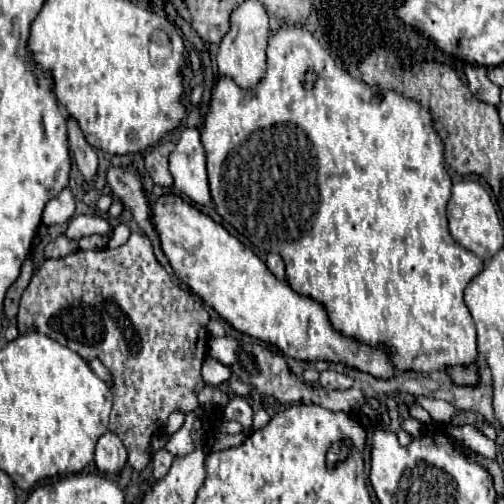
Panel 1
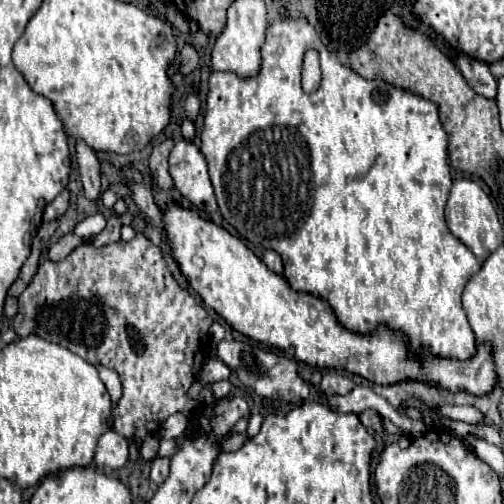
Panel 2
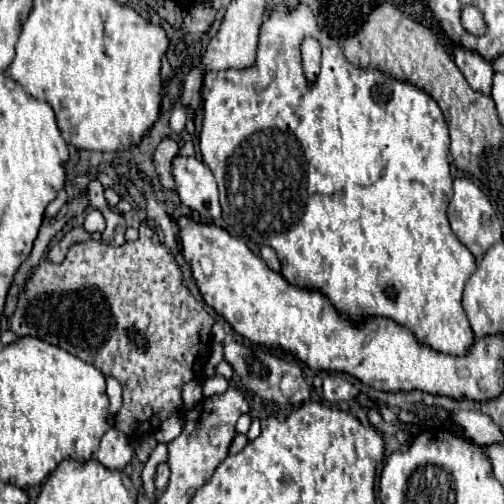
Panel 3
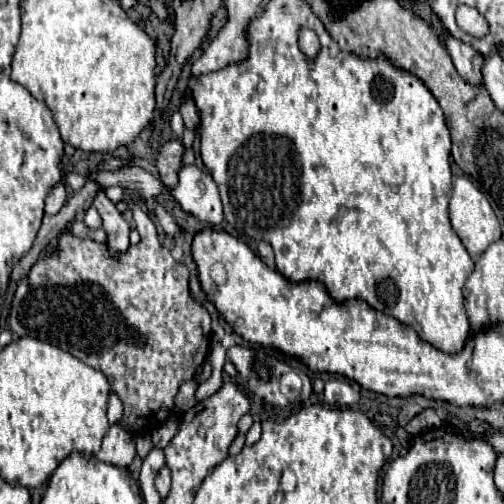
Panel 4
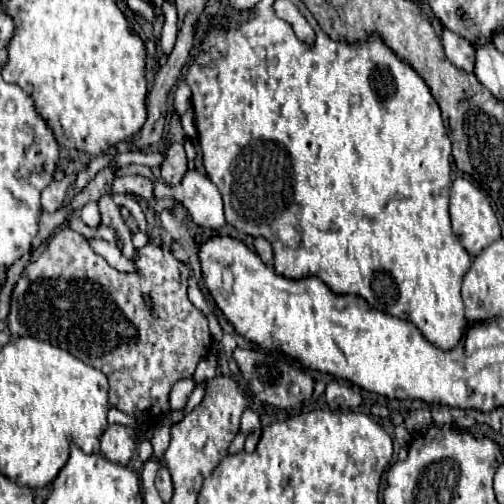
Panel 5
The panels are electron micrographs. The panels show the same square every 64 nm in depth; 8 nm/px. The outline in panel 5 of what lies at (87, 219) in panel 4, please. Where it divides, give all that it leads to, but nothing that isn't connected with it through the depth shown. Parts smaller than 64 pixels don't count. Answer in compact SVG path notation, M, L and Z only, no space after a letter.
M88 202L82 210L80 210L80 218L84 220L84 224L88 224L90 228L100 226L100 212L96 208L96 202Z

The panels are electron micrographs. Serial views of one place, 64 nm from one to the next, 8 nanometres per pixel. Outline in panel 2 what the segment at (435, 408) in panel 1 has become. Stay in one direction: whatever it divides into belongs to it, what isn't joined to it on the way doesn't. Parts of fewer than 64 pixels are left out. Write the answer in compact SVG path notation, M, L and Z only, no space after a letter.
M452 404L438 406L438 414L440 414L442 418L472 422L472 424L478 424L478 422L482 422L482 418L484 418L482 412L478 412L478 410L472 408L472 406L452 406Z

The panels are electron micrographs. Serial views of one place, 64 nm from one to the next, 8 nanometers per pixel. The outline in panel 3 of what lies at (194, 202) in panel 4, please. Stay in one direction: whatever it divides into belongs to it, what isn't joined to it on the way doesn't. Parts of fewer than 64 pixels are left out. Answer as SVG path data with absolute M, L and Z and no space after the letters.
M174 156L172 176L176 180L176 192L180 194L180 200L190 210L196 210L206 220L220 218L216 180L202 160L196 156Z

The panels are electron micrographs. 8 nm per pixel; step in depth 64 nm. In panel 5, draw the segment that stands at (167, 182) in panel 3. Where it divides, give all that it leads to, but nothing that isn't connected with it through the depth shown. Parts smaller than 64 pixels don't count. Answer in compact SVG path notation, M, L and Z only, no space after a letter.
M170 144L164 150L164 162L160 166L162 170L162 180L168 186L176 186L180 184L184 172L188 170L186 166L186 154L184 154L184 146L182 144Z

